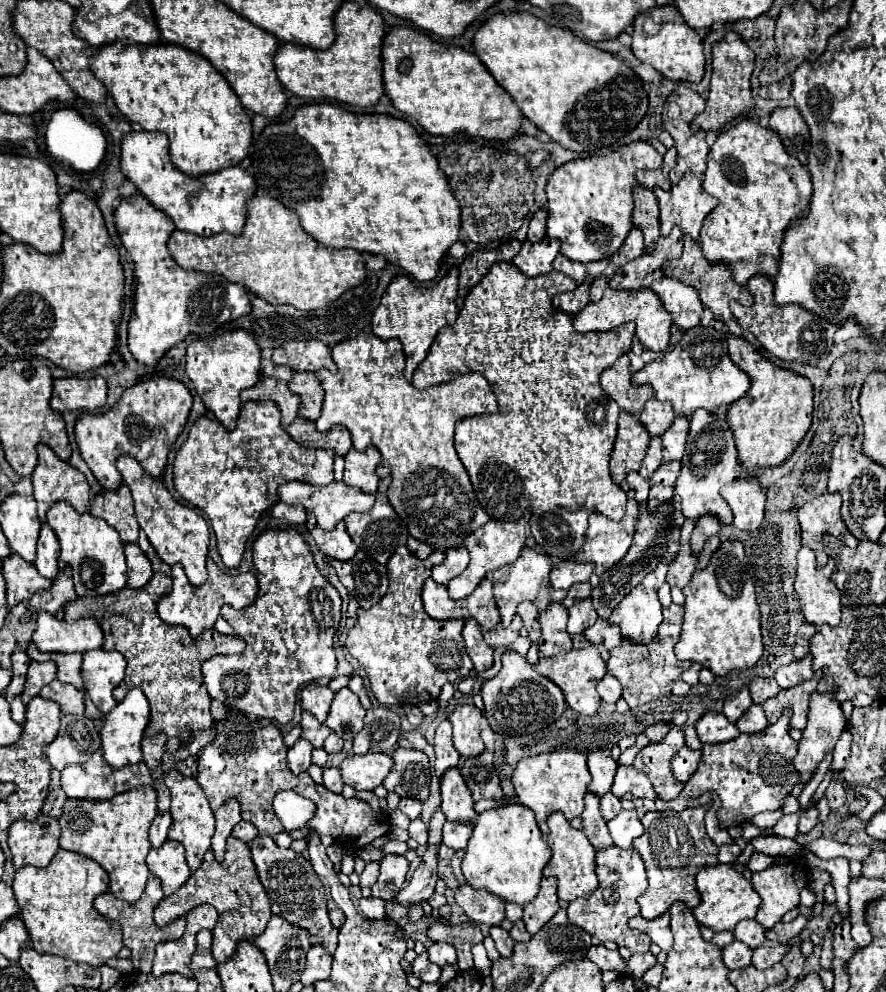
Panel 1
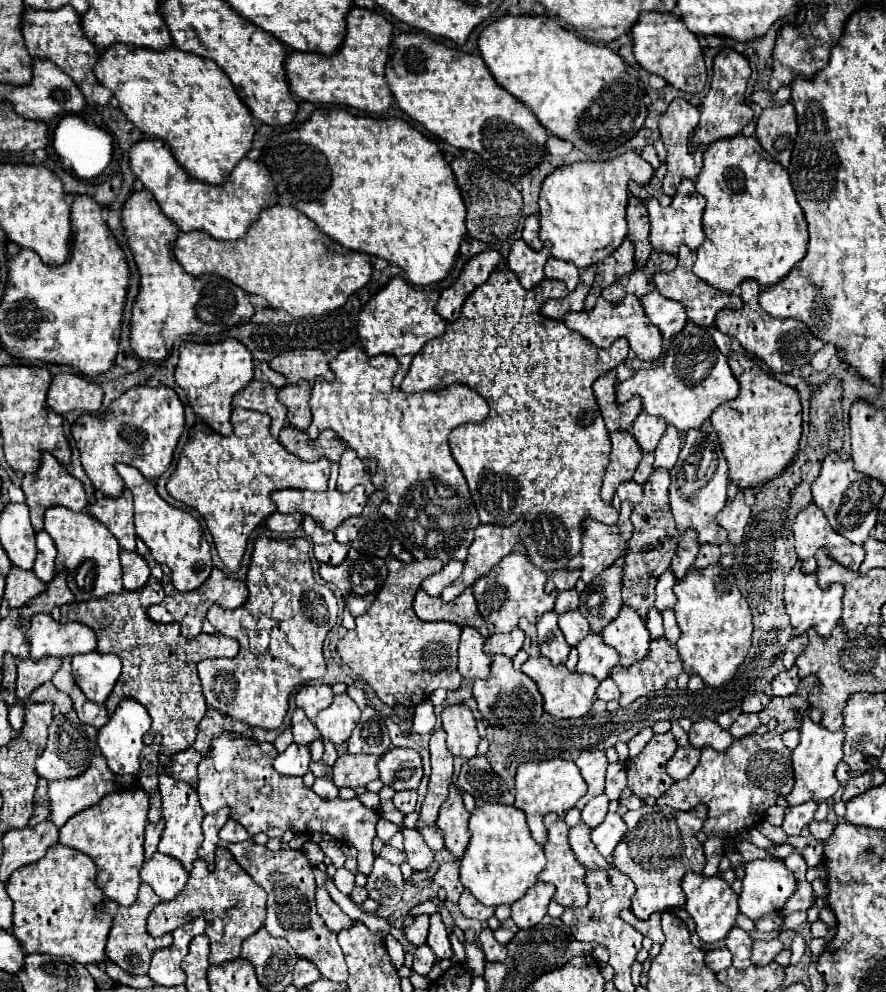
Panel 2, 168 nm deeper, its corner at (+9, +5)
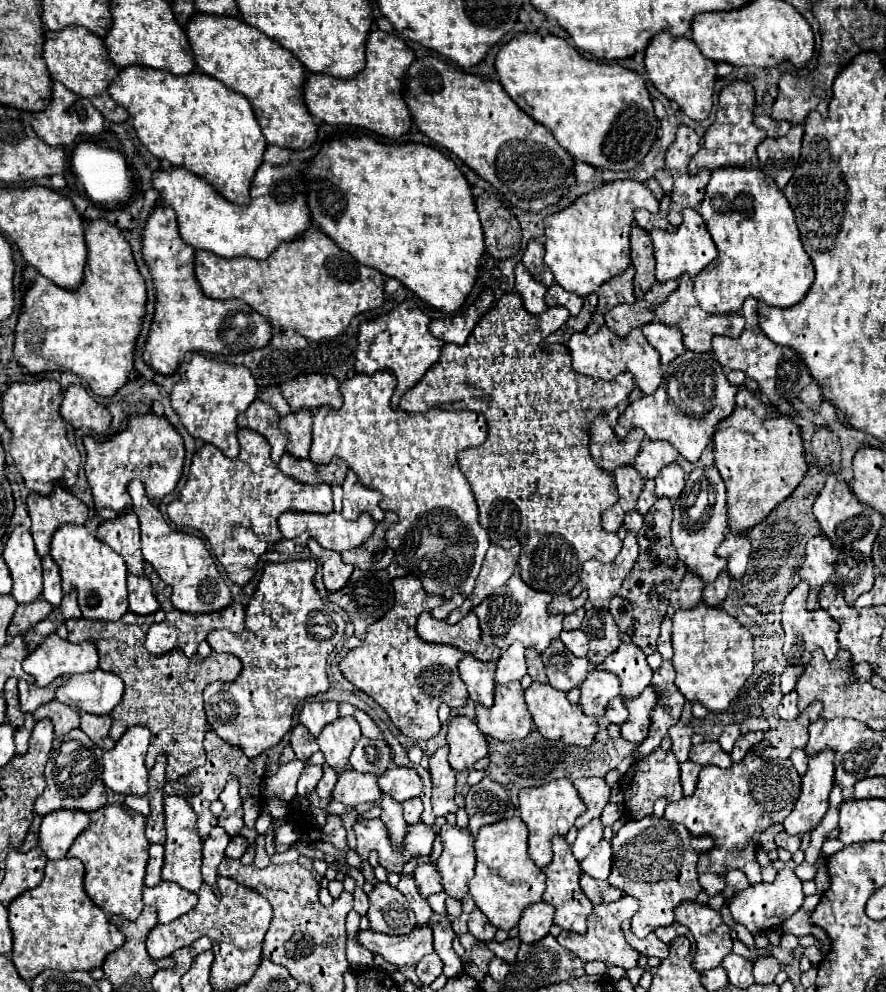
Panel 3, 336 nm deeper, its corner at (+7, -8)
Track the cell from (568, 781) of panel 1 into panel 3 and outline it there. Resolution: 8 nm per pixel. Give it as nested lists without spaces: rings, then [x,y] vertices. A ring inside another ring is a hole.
[[[556,779],[542,787],[526,787],[520,791],[520,817],[528,825],[528,855],[538,867],[546,867],[552,861],[552,837],[564,837],[568,829],[574,825],[576,817],[586,811],[584,801],[576,793],[574,785],[568,779]]]

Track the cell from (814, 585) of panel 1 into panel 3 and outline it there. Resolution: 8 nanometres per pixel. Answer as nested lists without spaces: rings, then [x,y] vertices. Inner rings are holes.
[[[800,581],[800,585],[796,589],[790,591],[790,595],[784,601],[784,609],[782,609],[782,627],[784,627],[784,657],[788,659],[790,665],[808,665],[808,661],[812,659],[812,653],[820,647],[826,655],[828,661],[832,661],[838,653],[838,623],[824,611],[808,611],[806,607],[806,599],[808,599],[808,583]]]

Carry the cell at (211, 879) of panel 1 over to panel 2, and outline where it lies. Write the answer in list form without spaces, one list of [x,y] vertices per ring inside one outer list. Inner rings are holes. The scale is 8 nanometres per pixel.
[[[218,846],[216,850],[216,868],[208,872],[206,866],[208,864],[204,858],[196,858],[182,892],[178,892],[174,900],[154,906],[148,916],[148,934],[162,936],[166,932],[172,932],[180,924],[194,920],[196,916],[204,916],[208,922],[206,934],[210,938],[210,964],[222,964],[228,960],[236,960],[240,956],[242,942],[264,924],[266,892],[242,870],[234,856],[222,846]]]

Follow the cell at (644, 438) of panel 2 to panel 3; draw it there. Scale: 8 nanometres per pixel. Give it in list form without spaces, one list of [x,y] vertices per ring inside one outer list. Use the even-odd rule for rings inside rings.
[[[646,441],[634,461],[634,467],[642,475],[642,479],[648,481],[654,479],[662,467],[672,465],[676,459],[678,459],[678,451],[672,445],[660,441]]]

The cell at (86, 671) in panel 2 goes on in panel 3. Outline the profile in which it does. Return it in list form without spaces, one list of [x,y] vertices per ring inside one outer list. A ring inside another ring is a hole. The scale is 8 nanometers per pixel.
[[[102,669],[70,675],[70,679],[56,689],[56,701],[94,715],[108,715],[120,703],[122,695],[122,679]]]

